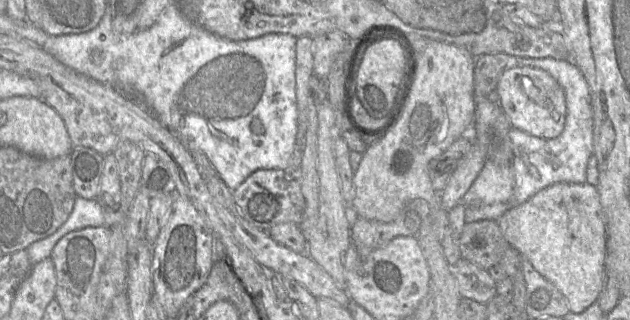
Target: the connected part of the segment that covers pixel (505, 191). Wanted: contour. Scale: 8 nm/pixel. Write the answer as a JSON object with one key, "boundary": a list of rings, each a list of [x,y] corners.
{"boundary":[[[516,57],[517,66],[529,66],[548,72],[562,87],[566,99],[566,119],[563,132],[556,138],[543,139],[532,136],[522,130],[511,128],[509,140],[513,158],[508,164],[498,164],[492,161],[485,162],[482,170],[466,192],[461,202],[465,207],[465,223],[479,220],[498,221],[500,217],[516,206],[525,203],[540,190],[555,183],[586,182],[586,167],[589,158],[593,155],[593,113],[589,86],[579,68],[571,62],[554,58]]]}

